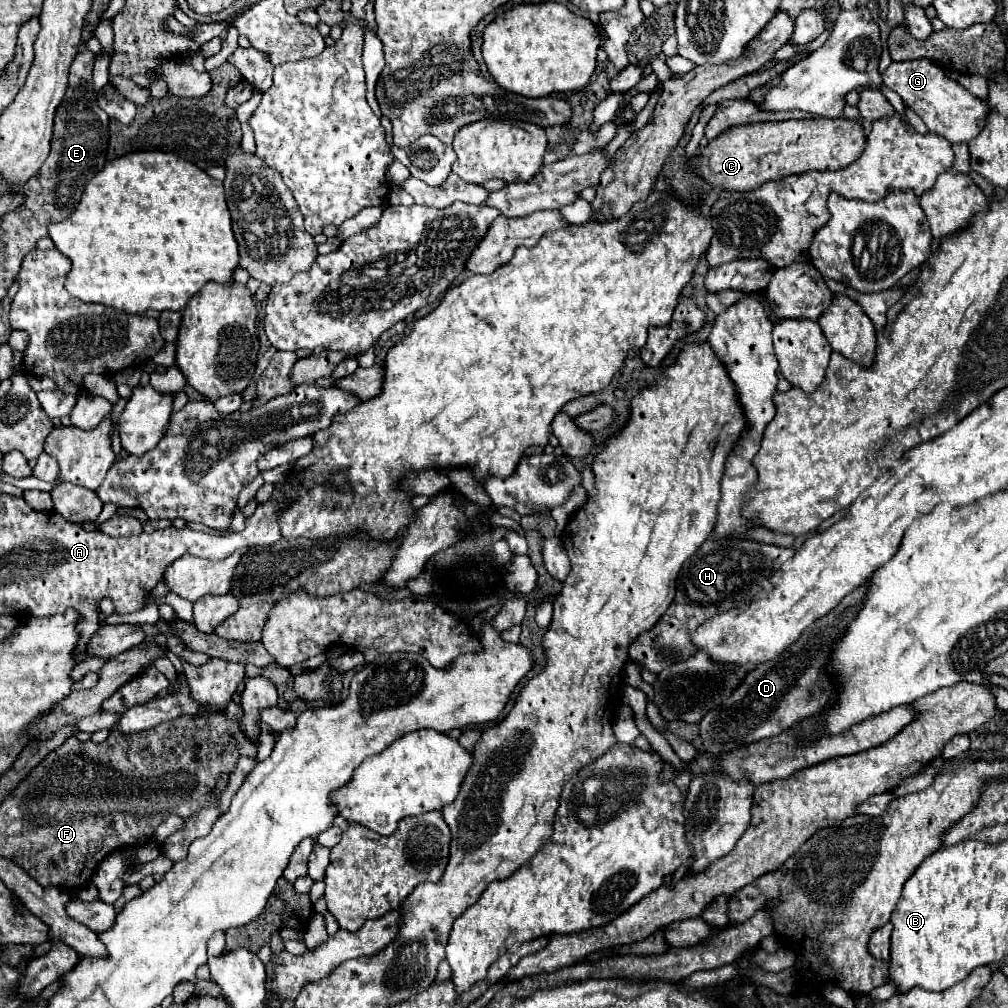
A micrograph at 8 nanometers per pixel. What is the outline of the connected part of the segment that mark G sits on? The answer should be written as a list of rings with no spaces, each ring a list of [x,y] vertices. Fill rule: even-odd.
[[[929,58],[891,62],[891,66],[883,72],[883,82],[891,90],[895,90],[903,98],[903,102],[909,104],[911,110],[915,110],[917,116],[921,116],[931,132],[947,138],[951,144],[967,144],[971,142],[971,138],[977,138],[977,134],[987,126],[991,112],[989,104],[983,98],[973,96],[959,82],[949,80],[943,68]]]

